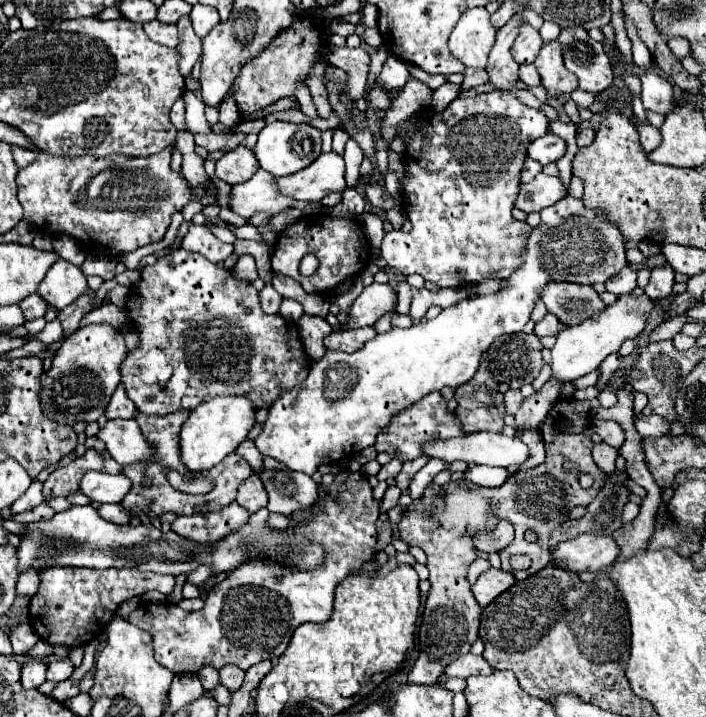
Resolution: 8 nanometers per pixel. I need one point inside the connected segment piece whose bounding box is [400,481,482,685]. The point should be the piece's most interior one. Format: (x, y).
(450, 622)

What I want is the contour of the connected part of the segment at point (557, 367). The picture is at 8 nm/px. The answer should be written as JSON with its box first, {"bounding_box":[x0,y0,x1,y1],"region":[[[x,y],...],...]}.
{"bounding_box":[550,293,658,381],"region":[[[626,293],[626,295],[620,295],[604,311],[596,313],[596,317],[582,321],[578,325],[572,325],[572,327],[564,327],[556,337],[554,349],[550,351],[552,353],[552,377],[556,377],[560,381],[574,381],[574,379],[598,369],[600,363],[610,353],[620,351],[620,347],[626,339],[634,339],[644,331],[648,315],[652,313],[656,303],[658,301],[648,299],[644,295],[636,297],[632,293]]]}

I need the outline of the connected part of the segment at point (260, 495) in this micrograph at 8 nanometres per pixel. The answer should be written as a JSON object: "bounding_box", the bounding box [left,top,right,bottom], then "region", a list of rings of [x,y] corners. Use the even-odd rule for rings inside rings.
{"bounding_box":[236,475,268,513],"region":[[[250,475],[238,489],[236,503],[242,505],[248,513],[256,513],[258,509],[268,505],[268,495],[264,491],[264,485],[258,475]]]}

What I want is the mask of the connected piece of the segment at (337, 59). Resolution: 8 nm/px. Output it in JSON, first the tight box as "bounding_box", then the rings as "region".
{"bounding_box":[326,47,370,101],"region":[[[330,47],[326,53],[326,61],[338,69],[342,69],[348,75],[346,83],[346,97],[352,101],[358,101],[366,93],[366,79],[370,71],[370,55],[358,47],[358,49],[348,49],[348,47]]]}

